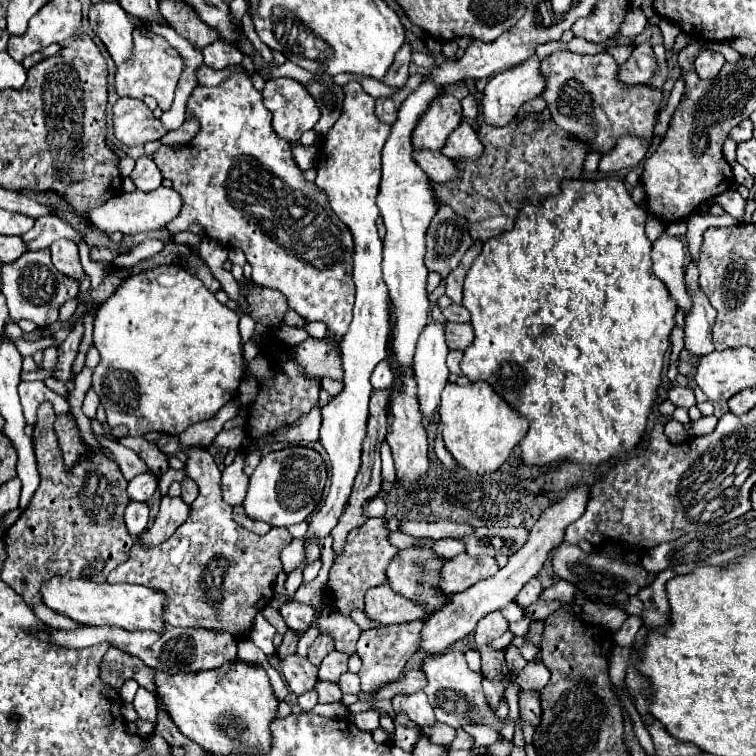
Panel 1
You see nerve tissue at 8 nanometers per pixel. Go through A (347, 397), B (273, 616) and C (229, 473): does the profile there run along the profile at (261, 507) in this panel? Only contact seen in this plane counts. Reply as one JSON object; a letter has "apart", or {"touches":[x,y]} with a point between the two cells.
{"A":{"touches":[314,511]},"B":"apart","C":{"touches":[246,490]}}

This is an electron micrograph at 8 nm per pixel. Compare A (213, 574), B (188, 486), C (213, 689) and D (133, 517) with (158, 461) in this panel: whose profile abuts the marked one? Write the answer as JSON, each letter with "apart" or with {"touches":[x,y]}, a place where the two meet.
{"A":{"touches":[160,450]},"B":"apart","C":"apart","D":"apart"}

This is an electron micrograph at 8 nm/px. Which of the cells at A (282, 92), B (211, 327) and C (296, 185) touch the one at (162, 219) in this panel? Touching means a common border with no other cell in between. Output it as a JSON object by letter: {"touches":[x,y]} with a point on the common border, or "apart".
{"A":"apart","B":"apart","C":{"touches":[181,206]}}

